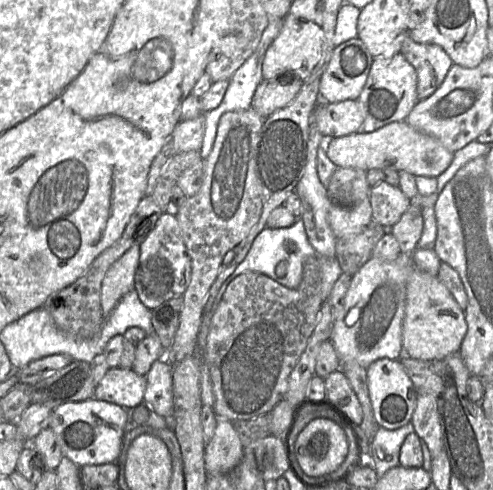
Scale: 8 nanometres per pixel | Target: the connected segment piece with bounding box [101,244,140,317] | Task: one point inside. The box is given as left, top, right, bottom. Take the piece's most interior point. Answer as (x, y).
(119, 279)

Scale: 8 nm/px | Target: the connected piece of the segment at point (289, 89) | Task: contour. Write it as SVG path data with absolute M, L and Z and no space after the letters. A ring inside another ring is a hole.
M285 76L276 80L262 80L251 102L251 108L267 118L275 110L290 104L299 93L303 81Z

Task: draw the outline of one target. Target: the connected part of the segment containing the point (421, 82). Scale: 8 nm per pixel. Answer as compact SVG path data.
M409 35L405 37L400 53L416 71L418 101L428 98L436 91L453 65L440 46L416 43Z

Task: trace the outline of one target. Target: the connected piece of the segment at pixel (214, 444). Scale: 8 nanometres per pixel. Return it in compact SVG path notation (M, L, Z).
M218 418L214 435L205 447L204 461L207 474L222 474L236 467L243 459L244 447L227 418Z

